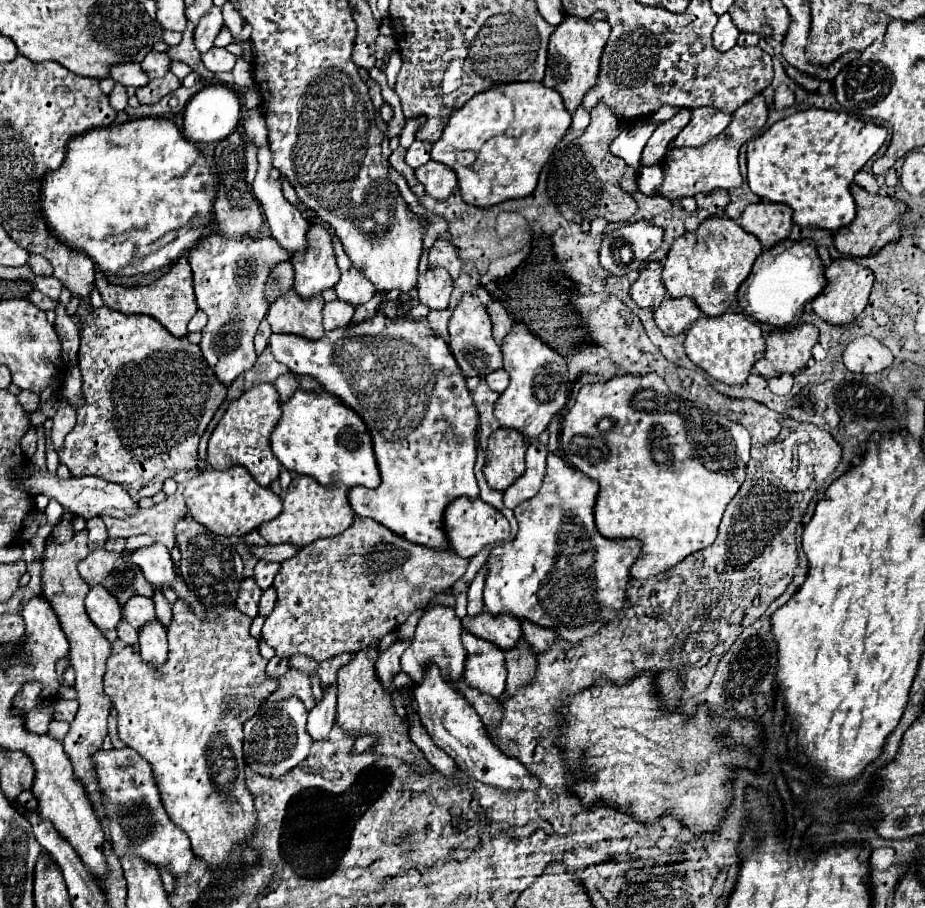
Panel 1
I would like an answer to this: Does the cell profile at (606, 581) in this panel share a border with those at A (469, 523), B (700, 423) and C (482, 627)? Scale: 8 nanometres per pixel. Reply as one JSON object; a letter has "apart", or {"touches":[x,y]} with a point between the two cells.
{"A":{"touches":[503,541]},"B":{"touches":[593,511]},"C":{"touches":[503,614]}}

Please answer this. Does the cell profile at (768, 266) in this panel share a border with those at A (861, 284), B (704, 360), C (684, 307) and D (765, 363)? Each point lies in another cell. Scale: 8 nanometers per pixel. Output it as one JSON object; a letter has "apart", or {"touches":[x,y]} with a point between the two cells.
{"A":{"touches":[823,288]},"B":{"touches":[748,316]},"C":"apart","D":{"touches":[786,327]}}

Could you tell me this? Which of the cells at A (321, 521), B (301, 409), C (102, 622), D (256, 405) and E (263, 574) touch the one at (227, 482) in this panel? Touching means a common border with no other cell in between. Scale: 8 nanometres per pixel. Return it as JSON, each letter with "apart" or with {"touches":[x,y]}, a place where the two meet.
{"A":{"touches":[276,515]},"B":"apart","C":"apart","D":{"touches":[245,469]},"E":"apart"}

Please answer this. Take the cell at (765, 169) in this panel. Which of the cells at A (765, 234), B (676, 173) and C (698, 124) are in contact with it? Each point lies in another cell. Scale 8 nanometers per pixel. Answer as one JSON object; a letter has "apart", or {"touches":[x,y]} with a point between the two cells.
{"A":{"touches":[783,203]},"B":{"touches":[752,138]},"C":"apart"}

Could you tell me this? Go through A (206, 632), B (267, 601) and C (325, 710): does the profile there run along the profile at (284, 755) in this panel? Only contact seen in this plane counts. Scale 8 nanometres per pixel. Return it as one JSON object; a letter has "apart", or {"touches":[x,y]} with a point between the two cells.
{"A":{"touches":[243,752]},"B":"apart","C":{"touches":[306,729]}}

